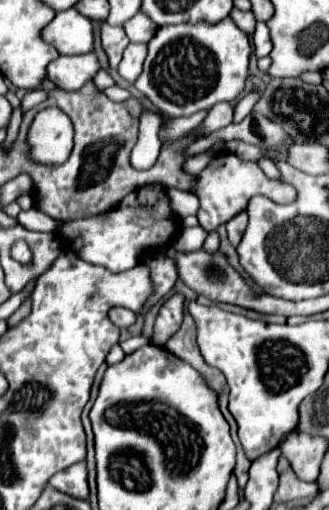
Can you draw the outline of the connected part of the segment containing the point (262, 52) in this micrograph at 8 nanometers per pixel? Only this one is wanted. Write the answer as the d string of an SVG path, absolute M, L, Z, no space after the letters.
M256 23L256 33L252 35L252 43L254 43L254 53L258 59L266 57L272 51L272 41L270 41L266 23Z

